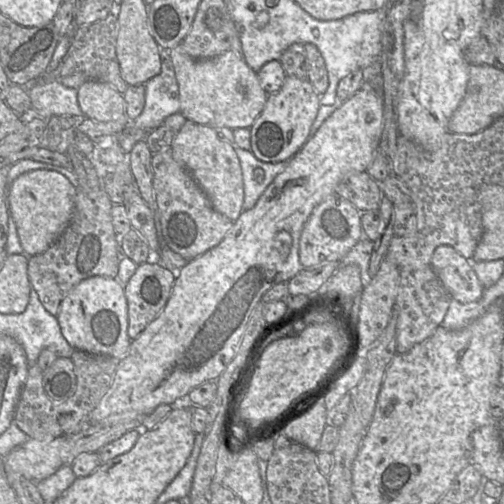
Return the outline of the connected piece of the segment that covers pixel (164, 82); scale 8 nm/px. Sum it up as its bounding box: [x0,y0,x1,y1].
[118,49,180,153]

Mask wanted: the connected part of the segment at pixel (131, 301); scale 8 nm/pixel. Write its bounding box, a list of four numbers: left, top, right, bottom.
[124,263,175,339]

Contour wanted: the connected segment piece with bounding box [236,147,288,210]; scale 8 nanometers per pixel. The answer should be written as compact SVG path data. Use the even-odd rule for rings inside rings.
M237 147L236 154L240 161L243 175L243 210L249 210L256 205L275 177L285 170L288 161L277 163L263 162L252 151L244 150L240 147Z

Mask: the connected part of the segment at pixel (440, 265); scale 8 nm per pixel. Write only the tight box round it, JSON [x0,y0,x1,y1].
[430,246,485,303]

